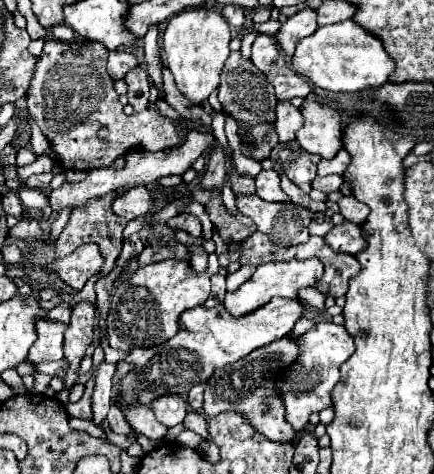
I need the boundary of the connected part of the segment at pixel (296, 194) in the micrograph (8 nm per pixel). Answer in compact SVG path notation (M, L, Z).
M286 176L282 178L282 190L290 196L290 200L292 200L294 204L298 204L298 206L302 206L302 208L306 208L306 210L310 210L310 212L324 212L324 210L326 210L326 202L316 202L316 200L312 200L306 192L302 192L298 186L294 186Z

